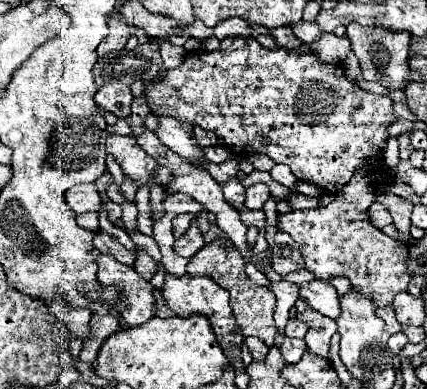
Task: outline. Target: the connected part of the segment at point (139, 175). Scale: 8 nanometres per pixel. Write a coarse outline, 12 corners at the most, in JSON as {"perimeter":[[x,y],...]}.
{"perimeter":[[133,135],[107,137],[107,153],[139,187],[171,181]]}

